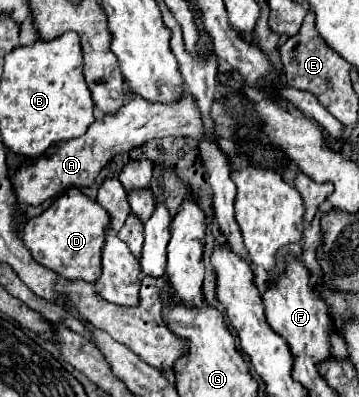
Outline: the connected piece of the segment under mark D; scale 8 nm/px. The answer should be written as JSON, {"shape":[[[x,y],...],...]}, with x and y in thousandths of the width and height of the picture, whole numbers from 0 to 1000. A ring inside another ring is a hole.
{"shape":[[[192,474],[120,539],[75,554],[64,569],[64,610],[114,670],[131,670],[164,695],[265,710],[281,685],[281,625],[298,569],[298,534],[220,474]]]}

